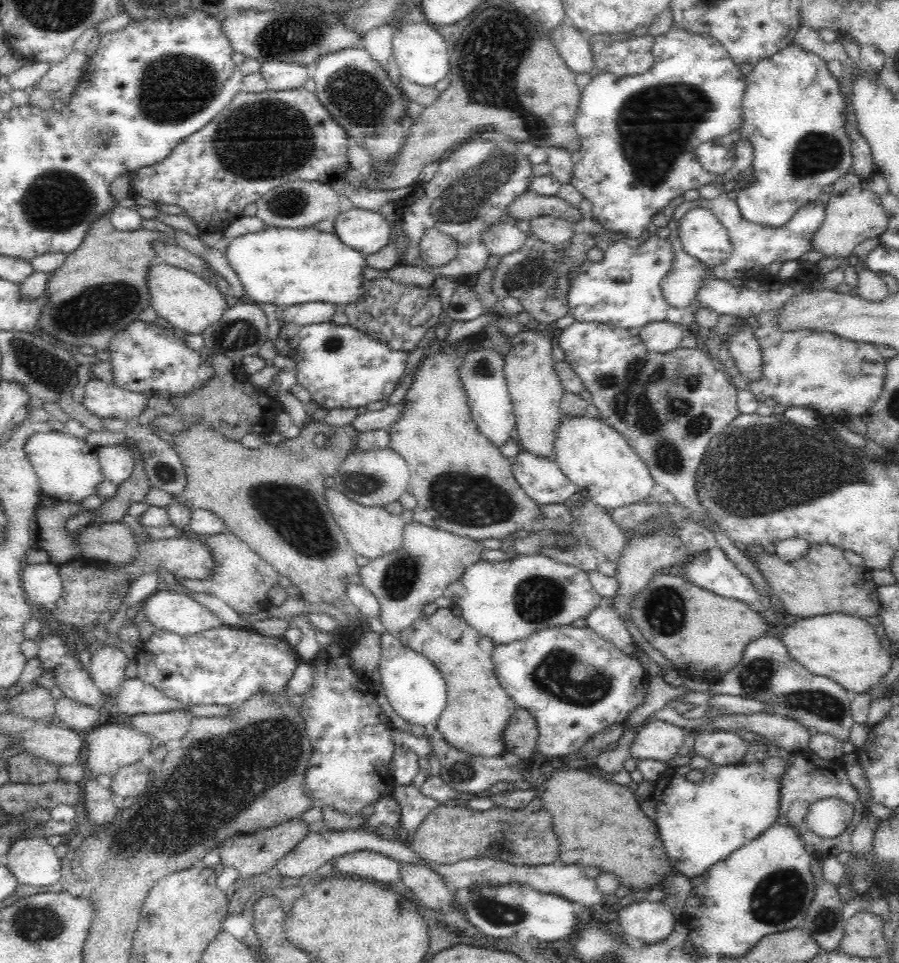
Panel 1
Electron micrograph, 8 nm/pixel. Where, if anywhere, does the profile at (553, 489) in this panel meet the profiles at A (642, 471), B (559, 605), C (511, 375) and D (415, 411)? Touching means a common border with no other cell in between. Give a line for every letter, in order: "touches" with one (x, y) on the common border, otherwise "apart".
A: touches (565, 475)
B: apart
C: touches (537, 456)
D: touches (521, 486)

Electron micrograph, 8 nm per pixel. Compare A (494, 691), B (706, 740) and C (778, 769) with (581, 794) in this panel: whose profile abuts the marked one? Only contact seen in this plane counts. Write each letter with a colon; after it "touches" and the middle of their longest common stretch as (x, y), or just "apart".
A: apart
B: apart
C: touches (664, 848)

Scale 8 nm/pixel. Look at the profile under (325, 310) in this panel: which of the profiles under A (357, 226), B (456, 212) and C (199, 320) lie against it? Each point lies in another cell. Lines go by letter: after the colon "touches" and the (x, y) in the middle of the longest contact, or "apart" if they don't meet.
A: apart
B: apart
C: apart

